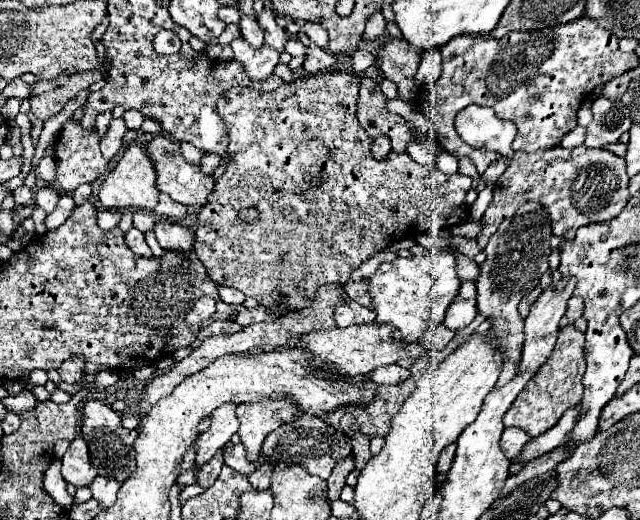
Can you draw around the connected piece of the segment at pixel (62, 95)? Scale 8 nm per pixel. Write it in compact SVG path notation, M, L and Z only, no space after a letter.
M99 69L97 71L83 71L81 75L71 75L65 85L31 97L29 99L31 101L31 111L37 119L47 121L47 119L55 117L63 109L63 105L69 99L73 99L79 91L89 89L93 83L97 83L101 79L103 79L103 73Z

